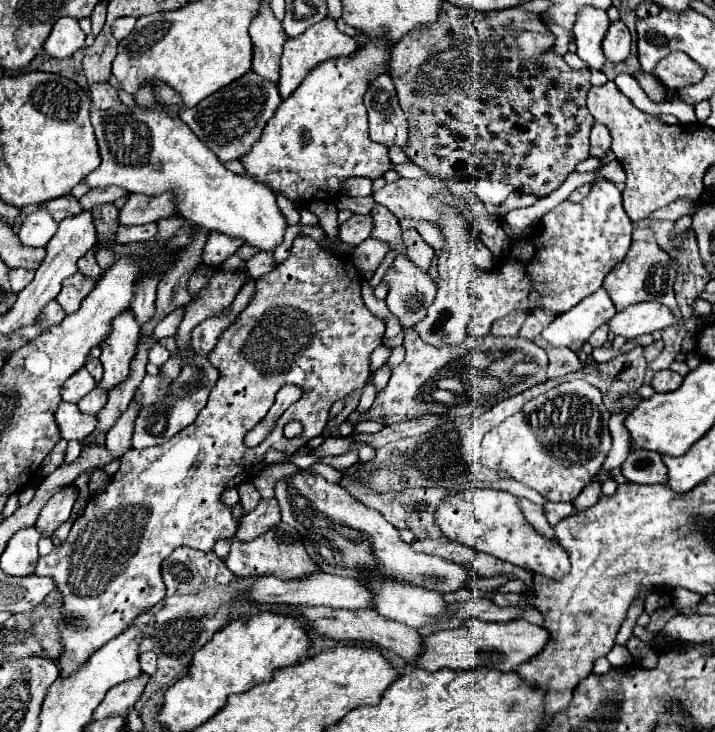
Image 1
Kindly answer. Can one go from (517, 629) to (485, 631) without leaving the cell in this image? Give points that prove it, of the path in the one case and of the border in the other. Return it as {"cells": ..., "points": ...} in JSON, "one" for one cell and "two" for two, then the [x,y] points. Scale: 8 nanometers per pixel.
{"cells":"one","points":[[501,632]]}

